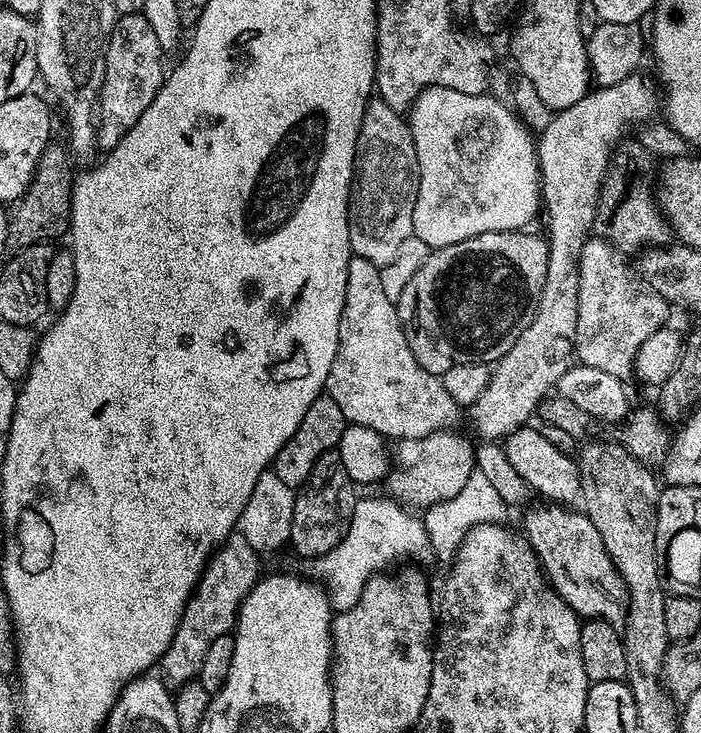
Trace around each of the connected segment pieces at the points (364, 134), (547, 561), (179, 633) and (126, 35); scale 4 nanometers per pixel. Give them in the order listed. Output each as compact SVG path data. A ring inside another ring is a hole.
M379 98L369 100L356 143L356 170L352 174L352 194L348 202L348 225L353 256L361 256L383 266L398 254L402 242L414 235L414 202L418 198L420 171L418 154L414 150L412 129L401 113L390 110Z
M556 504L543 505L526 510L529 511L524 516L522 530L536 552L550 586L577 616L621 625L627 619L628 592L598 530L581 511L568 512L572 510Z
M239 534L229 536L213 552L178 622L178 630L174 630L174 638L159 662L159 667L164 668L163 679L169 685L181 686L188 681L195 681L202 670L206 653L210 651L210 645L235 629L244 596L250 594L257 580L261 579L260 560L261 553L256 552L254 546L250 546L250 542L246 542L246 538Z
M124 14L117 19L104 49L104 81L96 125L96 143L101 149L111 150L118 146L130 128L142 120L146 106L154 102L166 75L166 67L160 57L162 51L157 35L143 14Z

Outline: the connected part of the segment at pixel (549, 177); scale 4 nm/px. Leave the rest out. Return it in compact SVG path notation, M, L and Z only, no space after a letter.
M633 74L622 78L614 86L605 88L597 87L589 91L574 106L561 108L556 116L544 129L536 140L536 159L540 161L540 183L542 185L542 204L548 208L548 232L546 239L548 244L549 262L546 266L545 285L542 286L540 300L537 303L536 313L529 325L522 330L522 334L505 356L491 369L486 390L467 409L476 432L484 442L496 442L507 437L508 433L525 427L531 416L537 415L541 404L545 403L544 396L555 389L556 382L560 378L561 365L556 365L552 357L552 347L556 340L575 341L576 327L578 326L578 278L580 277L580 255L582 246L590 238L592 221L596 218L596 202L604 186L604 178L608 174L608 165L612 162L612 154L616 151L624 131L633 124L639 126L651 121L652 115L658 112L658 88L651 84L641 74Z

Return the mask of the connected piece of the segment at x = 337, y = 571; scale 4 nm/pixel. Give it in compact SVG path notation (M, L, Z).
M372 496L369 500L357 499L354 514L350 518L350 526L342 542L338 542L338 546L334 546L334 550L330 550L326 555L315 557L311 561L313 572L311 575L321 576L316 578L332 583L330 596L337 605L340 603L340 606L347 606L352 603L354 599L352 580L357 580L357 585L363 586L372 576L383 573L387 569L384 567L394 563L395 560L412 559L408 561L420 562L416 560L429 555L423 519L415 511L397 504L395 500L381 496Z

